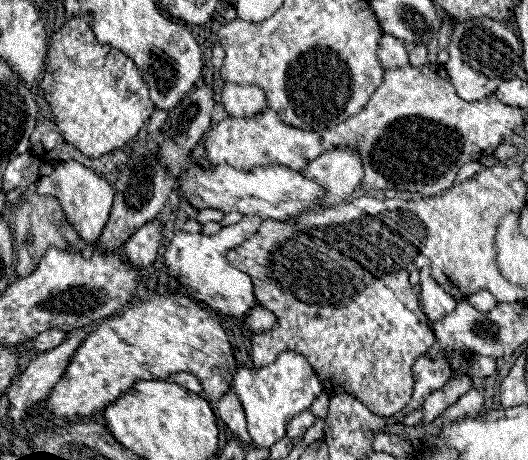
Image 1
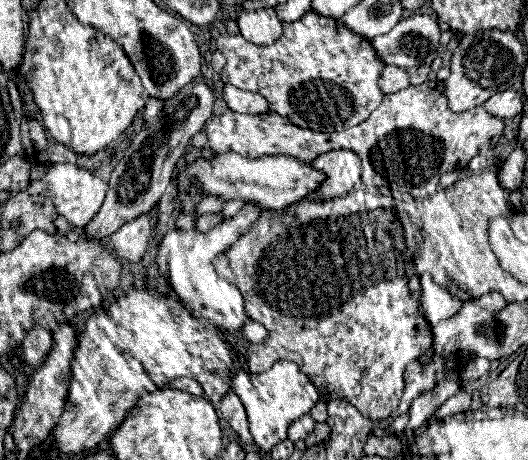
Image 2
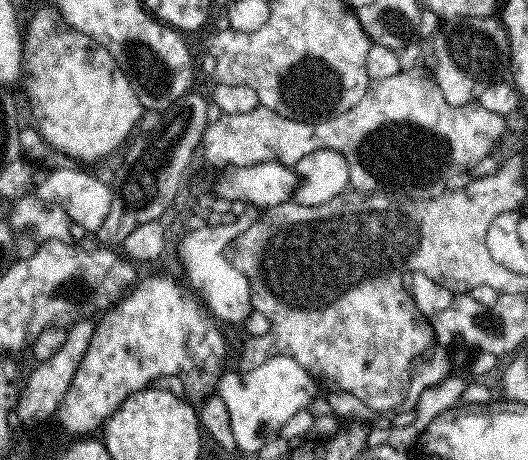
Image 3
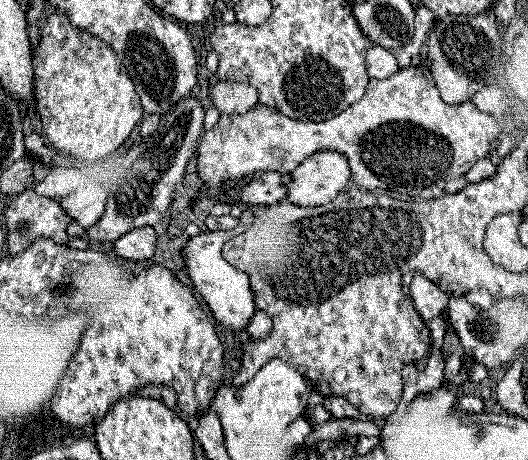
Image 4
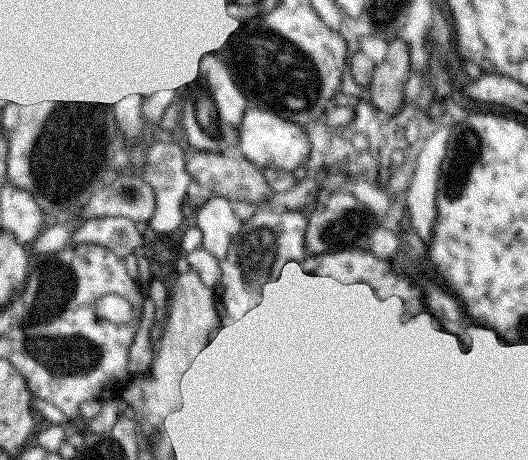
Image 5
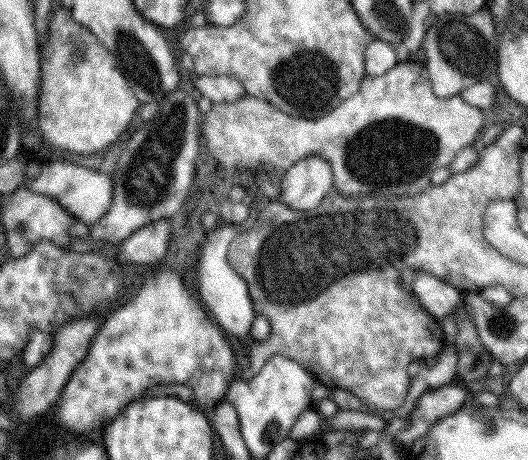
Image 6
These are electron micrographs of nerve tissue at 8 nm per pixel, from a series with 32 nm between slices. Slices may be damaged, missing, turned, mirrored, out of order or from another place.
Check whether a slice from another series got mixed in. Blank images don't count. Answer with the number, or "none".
5

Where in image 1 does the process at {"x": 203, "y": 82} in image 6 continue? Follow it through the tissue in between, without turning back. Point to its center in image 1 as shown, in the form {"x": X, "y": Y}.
{"x": 244, "y": 102}

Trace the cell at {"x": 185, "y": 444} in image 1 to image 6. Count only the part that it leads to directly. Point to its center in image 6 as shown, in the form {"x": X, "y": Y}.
{"x": 162, "y": 442}

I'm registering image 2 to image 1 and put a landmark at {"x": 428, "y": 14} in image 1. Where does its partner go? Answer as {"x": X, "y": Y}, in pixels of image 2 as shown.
{"x": 433, "y": 37}

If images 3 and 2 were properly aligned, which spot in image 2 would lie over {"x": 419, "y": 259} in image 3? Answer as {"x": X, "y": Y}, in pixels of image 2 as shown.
{"x": 425, "y": 264}

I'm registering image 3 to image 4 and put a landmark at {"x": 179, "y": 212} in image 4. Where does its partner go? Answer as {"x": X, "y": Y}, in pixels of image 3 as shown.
{"x": 184, "y": 204}

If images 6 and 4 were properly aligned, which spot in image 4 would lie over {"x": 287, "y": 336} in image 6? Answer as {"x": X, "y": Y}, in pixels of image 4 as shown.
{"x": 290, "y": 337}

